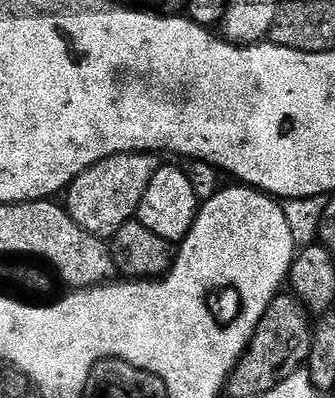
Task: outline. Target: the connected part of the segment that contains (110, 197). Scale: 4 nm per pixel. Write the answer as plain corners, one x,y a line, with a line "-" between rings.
140,153
112,155
80,174
70,188
65,190
66,213
84,231
94,237
108,239
124,222
131,220
138,212
138,204
152,179
156,168
155,158

